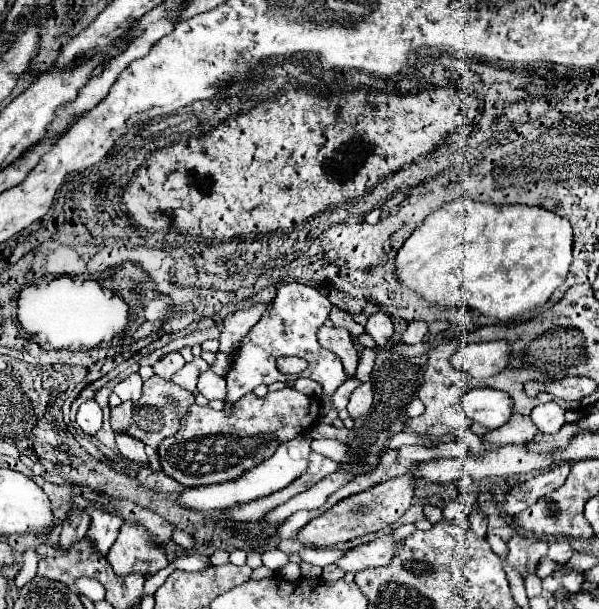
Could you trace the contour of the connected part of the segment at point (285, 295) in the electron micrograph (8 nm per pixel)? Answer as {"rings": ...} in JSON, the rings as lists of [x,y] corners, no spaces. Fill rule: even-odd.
{"rings":[[[298,281],[284,283],[278,289],[274,303],[264,311],[260,321],[250,329],[250,333],[242,341],[242,347],[236,353],[236,359],[230,367],[230,371],[226,373],[226,383],[228,383],[228,397],[226,399],[238,401],[246,393],[252,393],[258,385],[270,385],[276,381],[290,381],[290,379],[298,379],[298,377],[308,377],[308,379],[318,381],[324,387],[324,393],[320,396],[321,414],[318,421],[332,423],[338,417],[338,413],[330,405],[330,395],[336,391],[338,385],[342,385],[346,381],[346,373],[344,373],[338,357],[334,357],[334,353],[322,349],[316,339],[316,331],[328,319],[330,311],[332,311],[330,301],[316,287],[304,285]],[[284,355],[302,357],[302,359],[306,359],[308,367],[300,375],[284,375],[276,367],[276,359],[284,357]]]}

